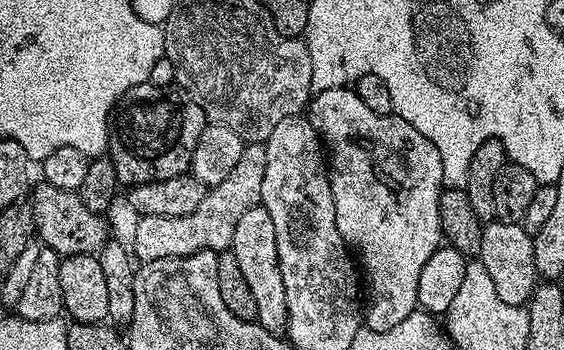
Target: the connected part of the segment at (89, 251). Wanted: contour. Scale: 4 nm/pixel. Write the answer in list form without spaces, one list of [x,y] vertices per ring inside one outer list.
[[[40,181],[30,191],[30,202],[36,235],[43,246],[54,249],[60,256],[96,255],[109,242],[108,227],[101,216],[96,215],[86,205],[82,205],[79,194],[66,189],[54,189],[54,185]]]

